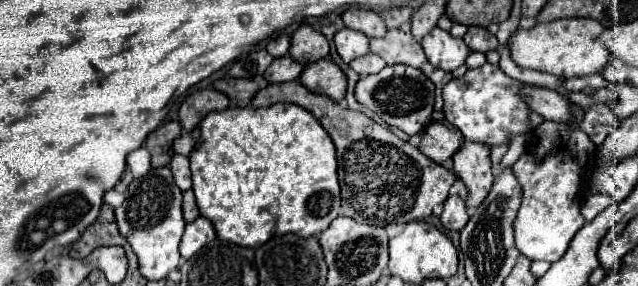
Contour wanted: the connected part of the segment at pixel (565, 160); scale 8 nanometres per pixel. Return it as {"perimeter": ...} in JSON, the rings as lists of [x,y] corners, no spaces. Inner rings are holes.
{"perimeter":[[[560,146],[544,158],[536,158],[532,152],[524,152],[518,162],[512,164],[512,172],[524,190],[522,210],[518,210],[514,220],[516,246],[530,260],[556,262],[564,256],[570,240],[586,222],[578,200],[584,192],[580,164],[568,148]]]}

